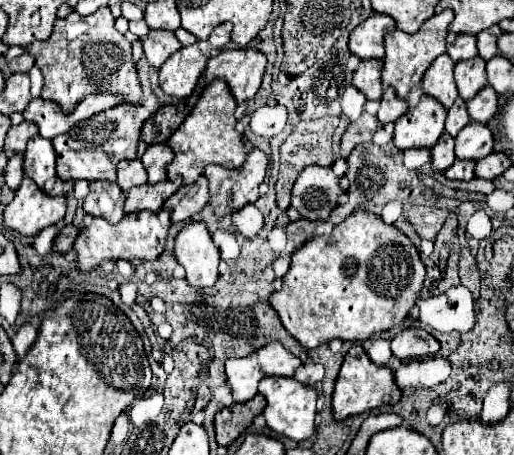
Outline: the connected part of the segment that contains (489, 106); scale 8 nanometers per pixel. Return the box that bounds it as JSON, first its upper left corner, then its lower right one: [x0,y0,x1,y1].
[468,85,498,123]

